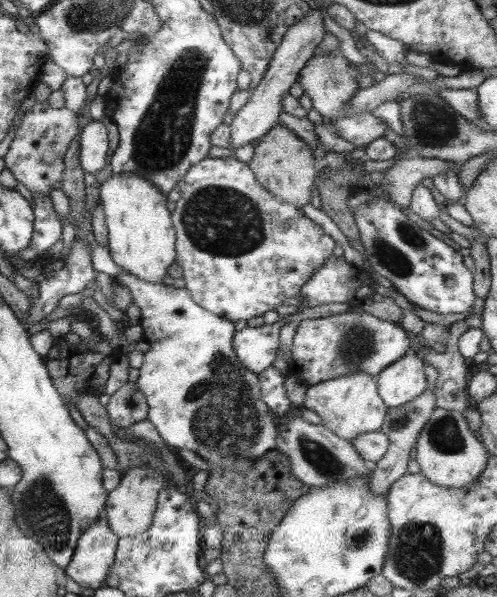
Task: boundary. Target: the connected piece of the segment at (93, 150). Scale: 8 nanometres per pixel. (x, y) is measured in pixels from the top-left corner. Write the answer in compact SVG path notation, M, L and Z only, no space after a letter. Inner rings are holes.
M97 120L84 125L79 133L79 161L82 171L96 175L106 165L108 153L107 131Z

